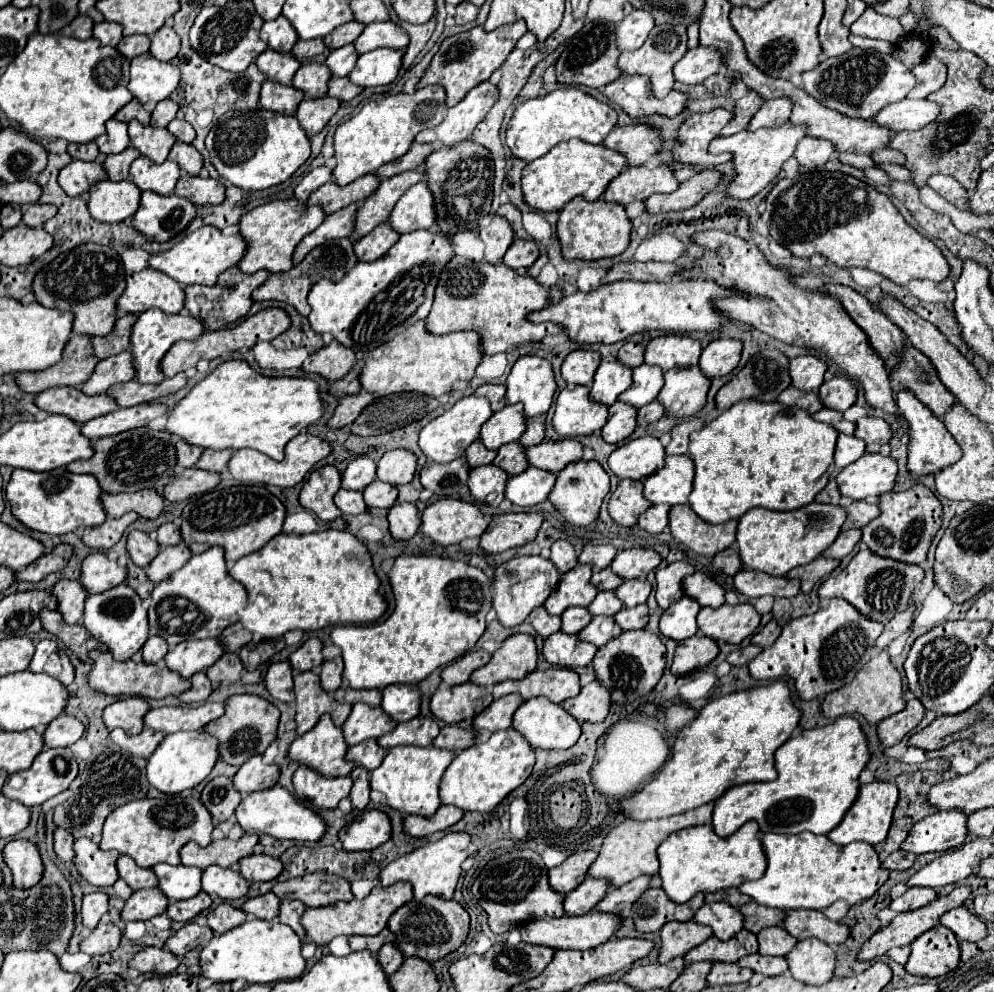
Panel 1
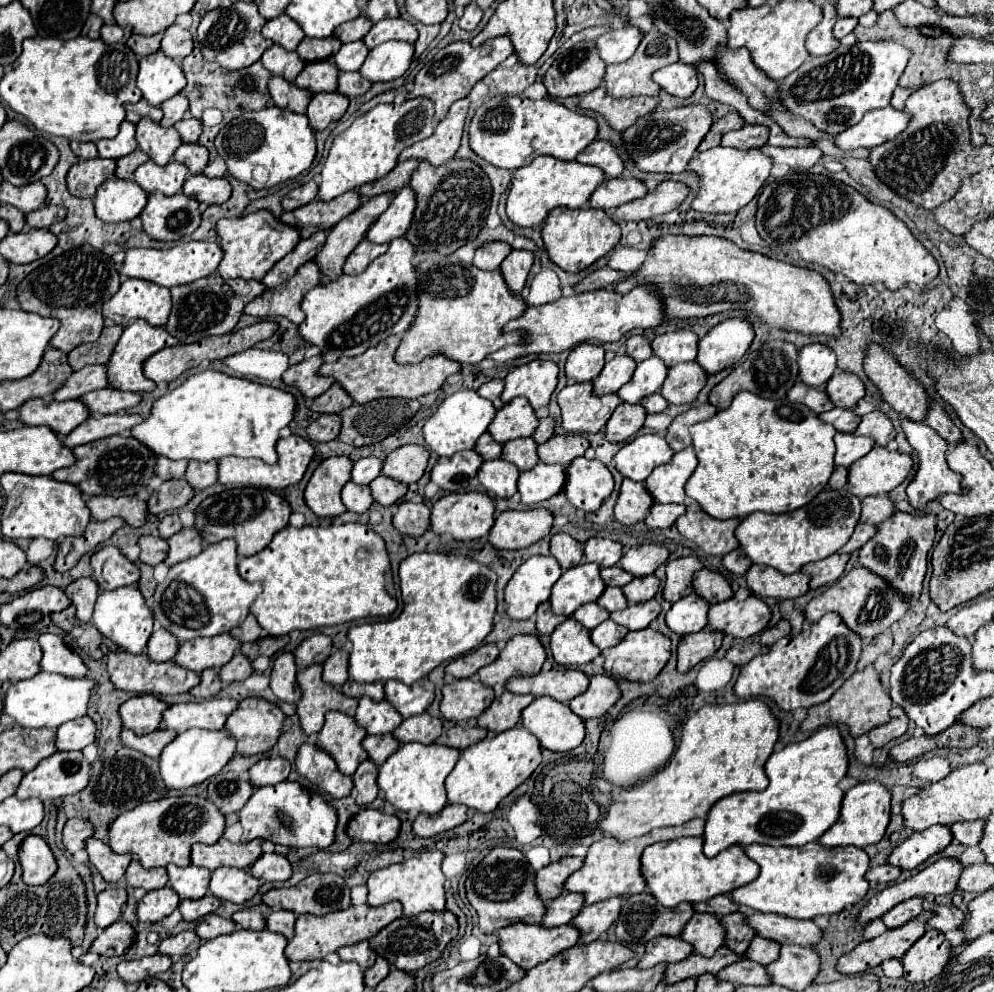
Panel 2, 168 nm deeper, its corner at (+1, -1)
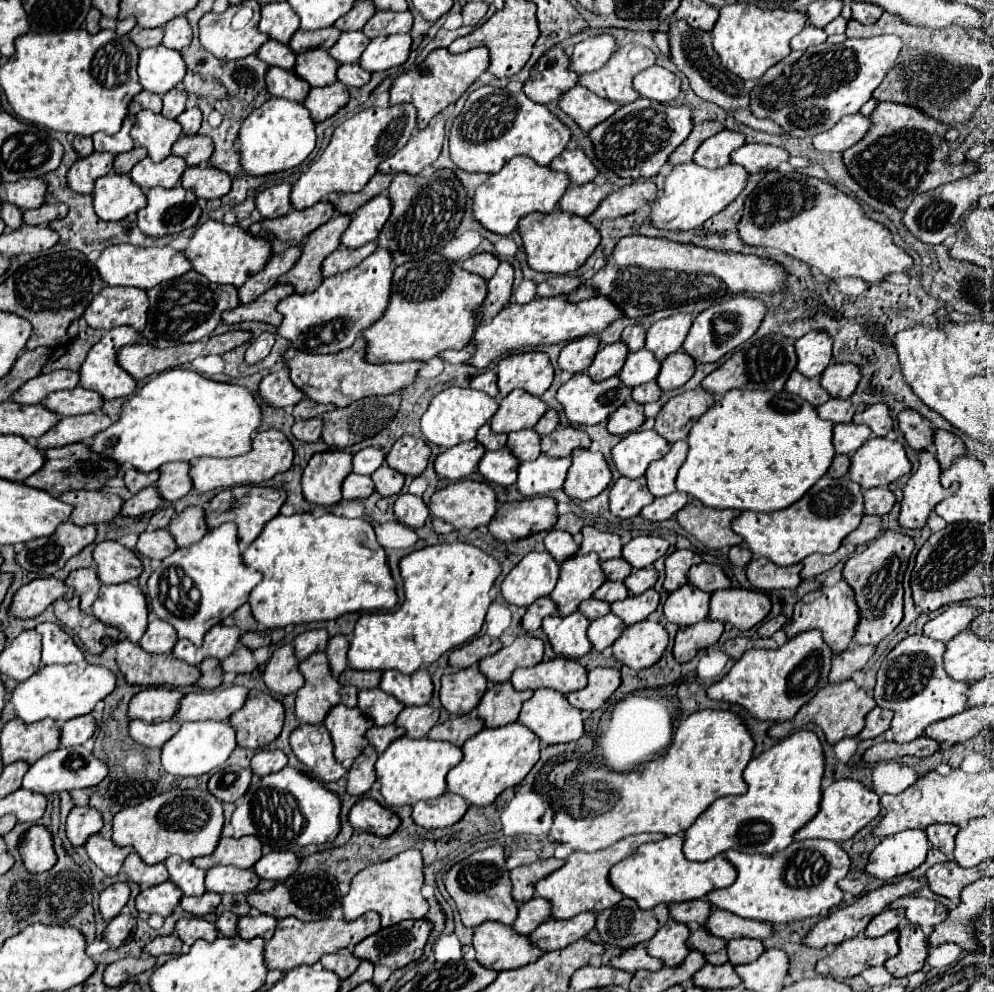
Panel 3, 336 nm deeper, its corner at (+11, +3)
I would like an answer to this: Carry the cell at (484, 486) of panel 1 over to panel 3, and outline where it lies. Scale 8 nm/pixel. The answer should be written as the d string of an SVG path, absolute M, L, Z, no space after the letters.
M507 447L497 451L487 451L479 463L481 475L489 483L497 485L513 485L517 481L517 469L519 469L519 459L513 457L513 453Z

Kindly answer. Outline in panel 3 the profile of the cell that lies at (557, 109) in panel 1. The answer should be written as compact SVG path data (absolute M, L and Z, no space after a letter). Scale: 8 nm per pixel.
M483 85L469 93L461 113L453 121L451 135L449 135L449 155L451 155L451 161L467 173L493 175L501 169L501 165L505 165L511 157L517 157L517 155L527 155L537 165L549 165L549 161L553 161L553 157L561 155L561 151L569 143L569 139L571 139L571 131L545 105L533 103L525 93L511 93L511 91L505 91L499 87Z

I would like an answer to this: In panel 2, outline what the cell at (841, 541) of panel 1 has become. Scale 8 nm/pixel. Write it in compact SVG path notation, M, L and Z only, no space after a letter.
M859 523L857 527L855 527L855 531L853 531L853 535L851 535L851 539L839 549L839 553L853 553L853 551L857 551L857 549L861 549L871 537L873 537L873 533L875 533L875 525L867 525L867 523Z

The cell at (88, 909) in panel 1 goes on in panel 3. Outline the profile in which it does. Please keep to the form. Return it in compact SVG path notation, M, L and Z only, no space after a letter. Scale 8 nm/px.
M123 881L113 883L107 889L103 889L101 899L99 899L99 911L101 911L103 919L109 921L109 919L117 917L121 913L121 909L127 905L129 895L131 895L131 889Z

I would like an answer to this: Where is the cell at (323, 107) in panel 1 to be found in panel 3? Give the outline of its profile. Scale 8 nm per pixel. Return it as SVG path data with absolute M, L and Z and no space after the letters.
M335 81L333 85L311 89L303 105L311 111L311 117L315 121L325 121L333 117L341 107L345 107L347 101L349 101L347 87L341 81Z

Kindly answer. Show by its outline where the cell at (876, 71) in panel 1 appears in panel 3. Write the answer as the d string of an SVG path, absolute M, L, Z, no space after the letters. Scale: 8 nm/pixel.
M879 35L869 39L847 39L841 45L813 45L805 51L791 51L783 61L773 65L763 79L755 81L755 87L751 89L751 103L749 109L755 117L771 119L775 121L785 135L789 137L813 137L825 129L831 129L841 117L859 113L859 109L871 99L873 91L883 81L885 73L889 71L889 65L897 59L897 53L901 49L901 39L895 35Z

